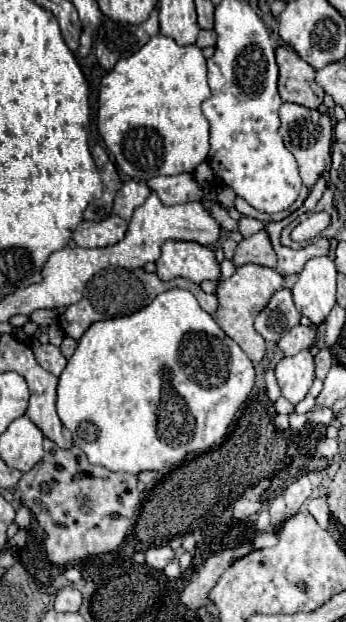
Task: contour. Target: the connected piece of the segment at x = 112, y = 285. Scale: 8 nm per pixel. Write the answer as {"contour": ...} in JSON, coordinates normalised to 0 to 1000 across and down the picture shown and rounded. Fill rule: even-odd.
{"contour":[[[315,431],[315,434],[298,434],[286,441],[275,441],[257,457],[246,460],[246,469],[240,469],[240,482],[199,492],[176,508],[171,508],[171,524],[176,531],[205,540],[211,547],[228,547],[246,531],[280,518],[280,514],[315,514],[315,511],[332,511],[332,508],[361,508],[361,505],[384,505],[408,495],[419,495],[425,489],[442,486],[448,476],[460,476],[465,469],[488,466],[488,463],[535,463],[546,466],[552,473],[564,473],[575,492],[604,502],[610,508],[621,505],[627,498],[627,476],[621,473],[592,473],[575,457],[552,453],[552,450],[535,450],[535,447],[500,447],[488,453],[471,453],[460,450],[454,441],[431,441],[419,437],[413,431],[396,431],[396,434],[355,434],[355,431]]]}

